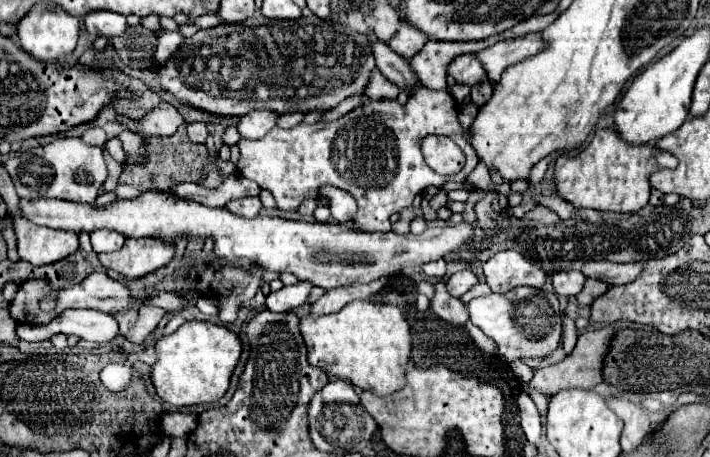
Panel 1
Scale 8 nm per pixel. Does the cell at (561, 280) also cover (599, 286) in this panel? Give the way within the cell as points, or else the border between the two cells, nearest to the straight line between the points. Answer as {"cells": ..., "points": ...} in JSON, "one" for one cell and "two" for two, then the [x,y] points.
{"cells":"two","points":[[574,300],[575,296],[578,295],[578,293],[580,293],[580,291],[584,288],[584,283],[586,282],[587,278]]}

